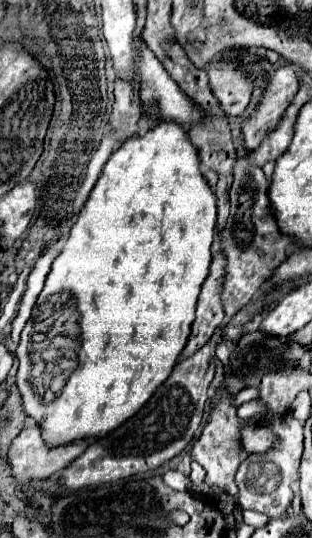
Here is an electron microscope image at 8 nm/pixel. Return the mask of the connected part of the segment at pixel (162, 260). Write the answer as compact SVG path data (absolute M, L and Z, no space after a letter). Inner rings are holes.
M160 122L152 128L148 128L148 132L144 136L136 134L136 136L128 138L118 150L112 152L96 186L90 192L88 202L80 210L78 220L72 224L64 250L52 262L52 270L46 278L46 284L32 308L32 316L22 330L22 342L16 348L16 354L18 354L18 376L16 378L18 378L18 390L22 394L24 412L42 426L44 440L48 446L58 446L58 444L66 444L66 442L72 442L78 438L108 434L110 430L114 430L114 426L120 426L122 422L126 422L126 418L130 418L130 414L136 414L150 400L150 394L170 376L170 370L174 368L174 364L190 336L190 326L194 322L194 310L196 310L200 286L208 274L208 266L212 260L210 246L214 240L214 226L216 226L214 190L208 184L208 180L204 178L204 174L200 172L198 148L192 144L192 140L188 138L188 132L180 124ZM60 376L64 376L62 380L66 380L66 382L64 382L64 386L56 388L54 380Z

